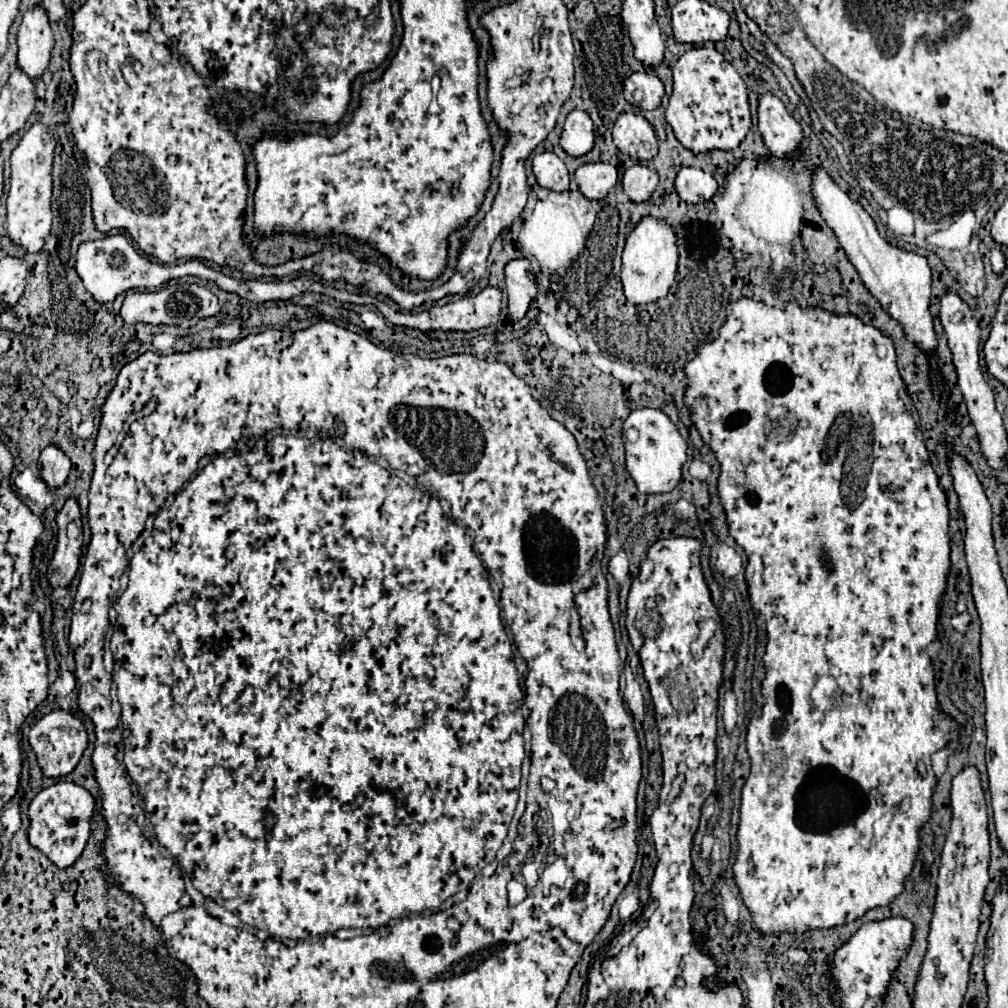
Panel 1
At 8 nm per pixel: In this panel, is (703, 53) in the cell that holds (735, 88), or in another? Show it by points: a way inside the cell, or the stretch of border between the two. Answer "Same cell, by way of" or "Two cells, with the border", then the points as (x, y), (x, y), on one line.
Same cell, by way of (725, 80), (703, 66)

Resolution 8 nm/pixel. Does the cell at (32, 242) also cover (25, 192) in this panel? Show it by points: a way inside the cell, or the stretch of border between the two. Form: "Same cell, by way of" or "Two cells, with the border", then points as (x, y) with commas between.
Same cell, by way of (33, 241)

